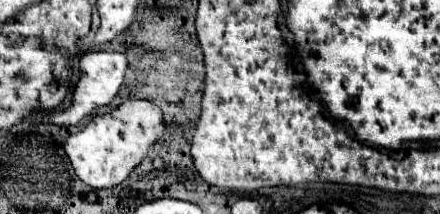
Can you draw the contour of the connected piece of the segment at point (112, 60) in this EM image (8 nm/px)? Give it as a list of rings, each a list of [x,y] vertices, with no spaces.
[[[88,52],[80,58],[80,70],[82,70],[82,74],[80,74],[78,86],[74,92],[72,106],[66,110],[58,110],[50,116],[50,120],[58,126],[66,126],[66,128],[78,126],[94,110],[108,106],[114,100],[114,96],[118,94],[118,88],[124,84],[124,74],[128,70],[128,58],[126,58],[126,54],[120,54],[120,52]]]

